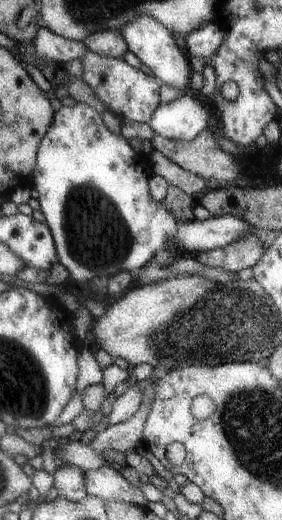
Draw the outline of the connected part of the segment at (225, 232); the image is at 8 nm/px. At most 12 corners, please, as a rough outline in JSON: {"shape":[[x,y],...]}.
{"shape":[[75,103],[54,112],[28,184],[78,283],[132,276],[256,233],[178,222],[145,152]]}

